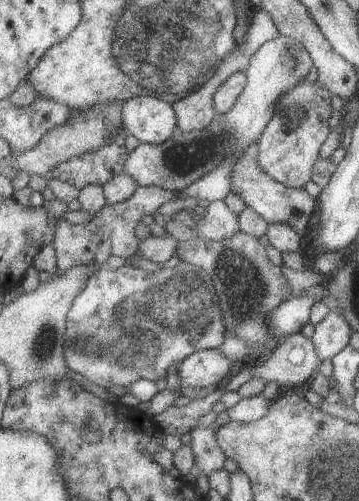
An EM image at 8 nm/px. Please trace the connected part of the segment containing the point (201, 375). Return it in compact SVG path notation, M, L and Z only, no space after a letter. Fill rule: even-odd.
M200 350L178 366L178 378L183 386L210 388L234 375L245 362L232 362L222 350Z

